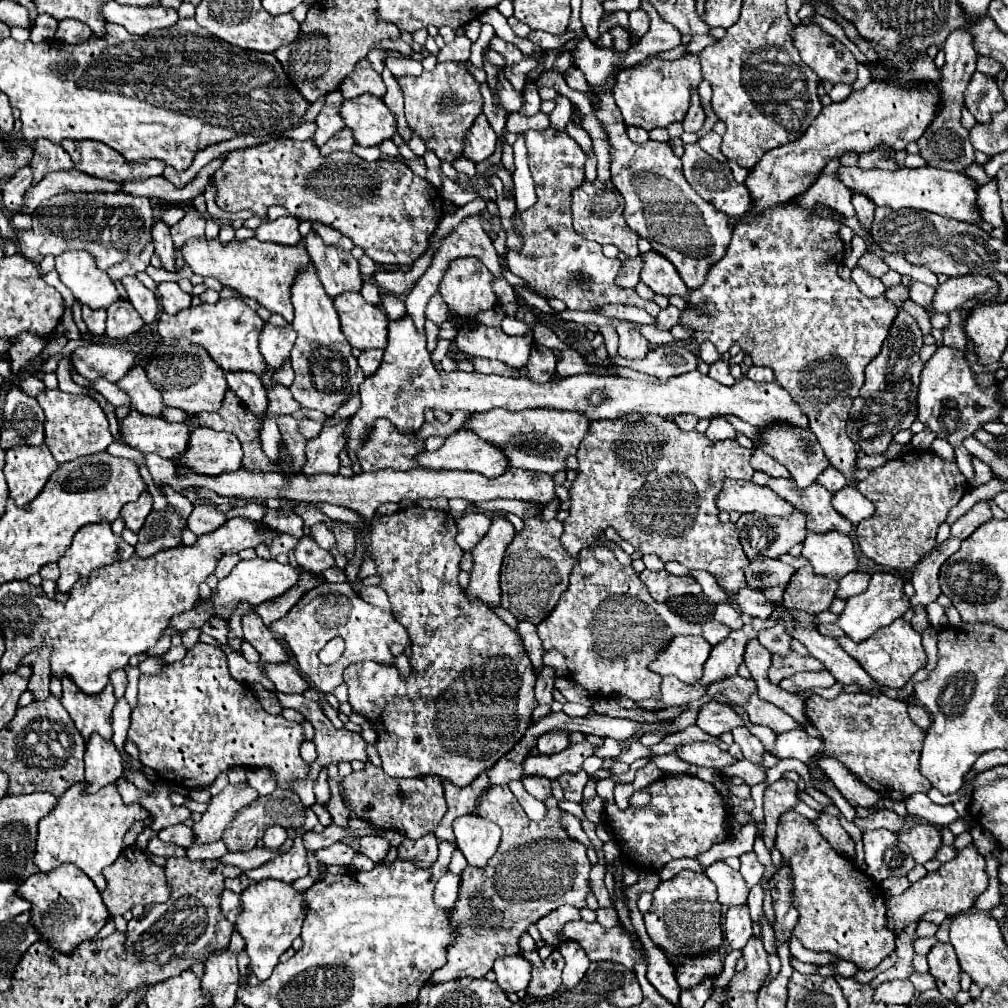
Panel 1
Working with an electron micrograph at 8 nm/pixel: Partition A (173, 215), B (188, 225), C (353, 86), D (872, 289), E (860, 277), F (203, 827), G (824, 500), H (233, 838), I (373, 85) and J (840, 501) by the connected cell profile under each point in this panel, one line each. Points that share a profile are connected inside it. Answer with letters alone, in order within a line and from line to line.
A
B
C I
D E
F
G
H
J

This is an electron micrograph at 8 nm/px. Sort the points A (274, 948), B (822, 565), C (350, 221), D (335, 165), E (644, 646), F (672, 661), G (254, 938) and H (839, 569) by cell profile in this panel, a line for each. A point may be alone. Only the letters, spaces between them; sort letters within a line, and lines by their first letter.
A G
B H
C D
E
F

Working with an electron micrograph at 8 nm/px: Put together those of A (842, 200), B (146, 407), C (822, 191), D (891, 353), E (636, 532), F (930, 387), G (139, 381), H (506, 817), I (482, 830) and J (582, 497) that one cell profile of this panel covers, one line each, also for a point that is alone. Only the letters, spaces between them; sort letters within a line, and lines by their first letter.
A C
B G
D
E J
F
H
I

